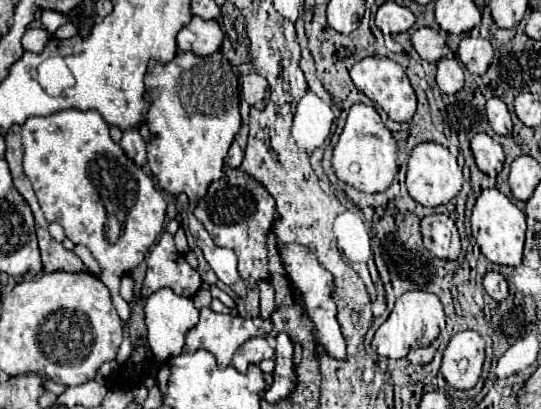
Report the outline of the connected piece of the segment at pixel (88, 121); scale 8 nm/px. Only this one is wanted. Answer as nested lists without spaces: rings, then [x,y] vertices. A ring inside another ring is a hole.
[[[70,108],[64,112],[56,112],[52,116],[28,118],[22,124],[22,146],[24,146],[24,172],[34,186],[34,192],[38,196],[38,202],[46,220],[62,224],[66,236],[74,244],[84,244],[102,268],[102,282],[112,292],[112,304],[116,306],[120,318],[124,320],[126,338],[120,344],[120,350],[116,356],[116,362],[124,364],[132,352],[132,346],[128,340],[130,306],[120,296],[120,282],[114,278],[120,278],[124,272],[134,270],[146,258],[146,252],[162,234],[162,224],[166,218],[166,200],[156,190],[152,178],[140,166],[128,160],[128,156],[120,150],[116,142],[112,142],[108,124],[96,110],[82,112],[82,110]],[[114,214],[126,214],[126,220],[120,226],[118,234],[114,234]]]

